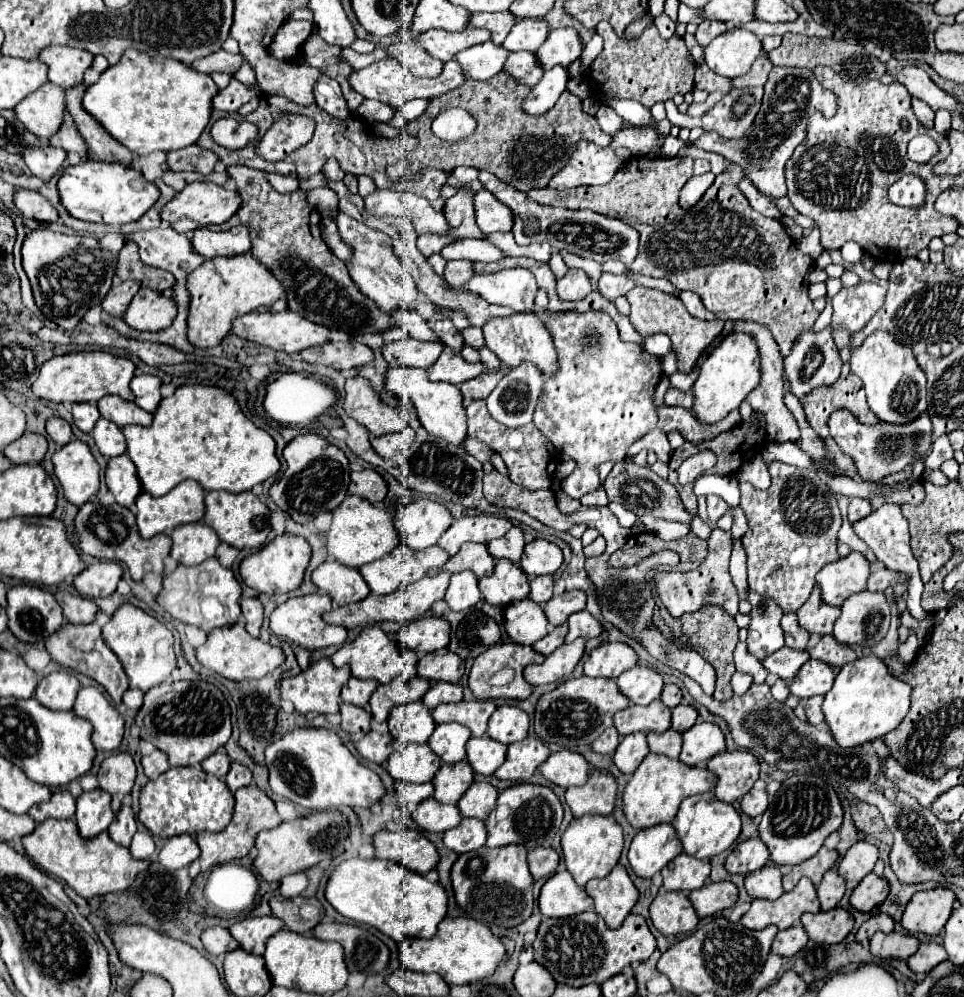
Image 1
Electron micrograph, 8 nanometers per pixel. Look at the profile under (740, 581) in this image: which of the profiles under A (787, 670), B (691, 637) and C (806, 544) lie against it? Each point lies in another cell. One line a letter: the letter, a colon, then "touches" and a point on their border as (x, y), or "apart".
A: apart
B: apart
C: touches (747, 574)

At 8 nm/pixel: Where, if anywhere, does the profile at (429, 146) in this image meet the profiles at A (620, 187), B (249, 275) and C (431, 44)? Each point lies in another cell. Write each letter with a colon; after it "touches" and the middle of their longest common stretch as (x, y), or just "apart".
A: touches (536, 187)
B: apart
C: apart

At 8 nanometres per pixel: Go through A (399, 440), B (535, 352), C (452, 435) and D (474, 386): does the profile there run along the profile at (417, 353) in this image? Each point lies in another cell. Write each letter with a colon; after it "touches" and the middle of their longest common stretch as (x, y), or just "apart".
A: apart
B: apart
C: touches (409, 366)
D: apart

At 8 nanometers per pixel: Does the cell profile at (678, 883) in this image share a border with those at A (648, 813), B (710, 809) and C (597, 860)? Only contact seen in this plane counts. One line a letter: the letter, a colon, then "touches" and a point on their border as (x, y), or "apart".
A: apart
B: touches (695, 856)
C: apart

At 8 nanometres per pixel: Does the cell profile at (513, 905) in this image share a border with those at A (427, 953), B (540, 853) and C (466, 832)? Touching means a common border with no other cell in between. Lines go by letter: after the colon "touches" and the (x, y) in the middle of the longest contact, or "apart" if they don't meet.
A: touches (476, 919)
B: touches (528, 866)
C: touches (471, 850)

